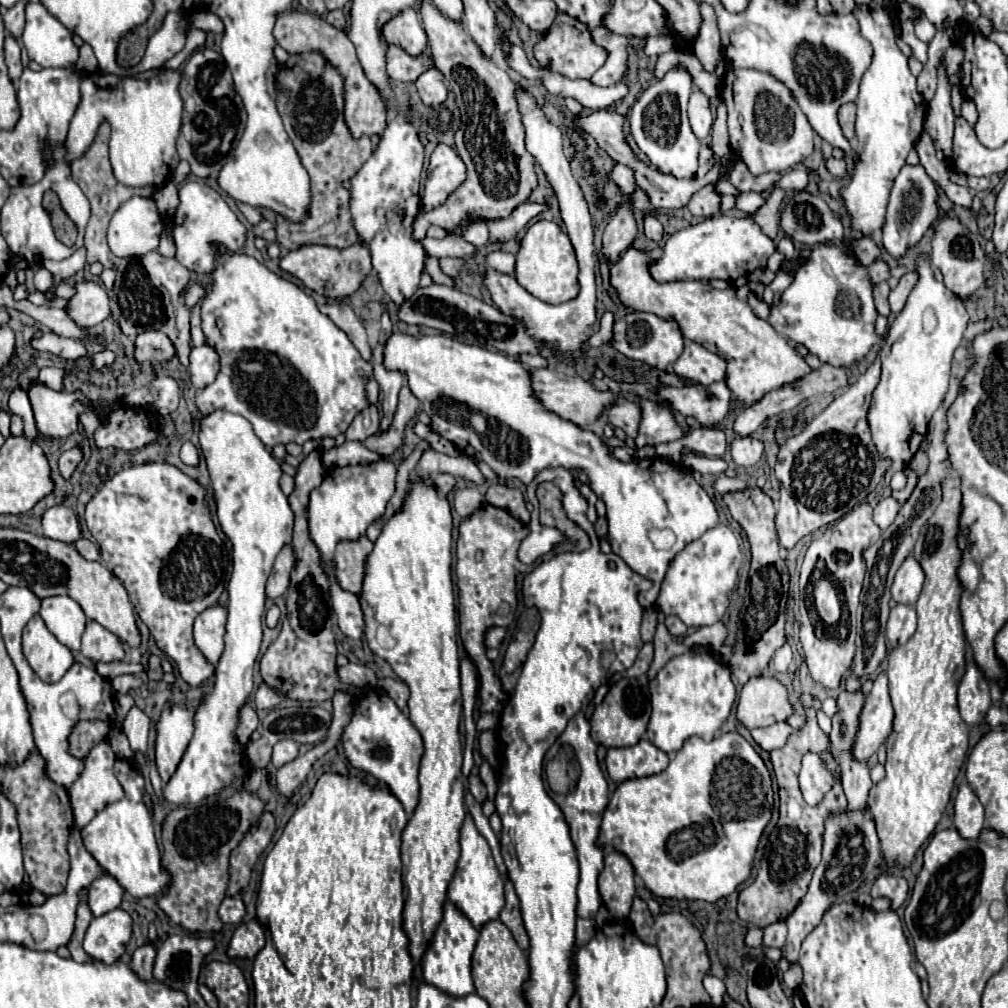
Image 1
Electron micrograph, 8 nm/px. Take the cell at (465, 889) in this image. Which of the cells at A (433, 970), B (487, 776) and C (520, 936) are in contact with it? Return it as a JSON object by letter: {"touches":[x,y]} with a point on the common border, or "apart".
{"A":{"touches":[463,915]},"B":"apart","C":{"touches":[504,898]}}

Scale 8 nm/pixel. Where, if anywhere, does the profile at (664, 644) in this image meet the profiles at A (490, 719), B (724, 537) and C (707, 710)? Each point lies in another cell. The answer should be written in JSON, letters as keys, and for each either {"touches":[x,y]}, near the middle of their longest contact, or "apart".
{"A":"apart","B":{"touches":[662,610]},"C":{"touches":[666,661]}}

